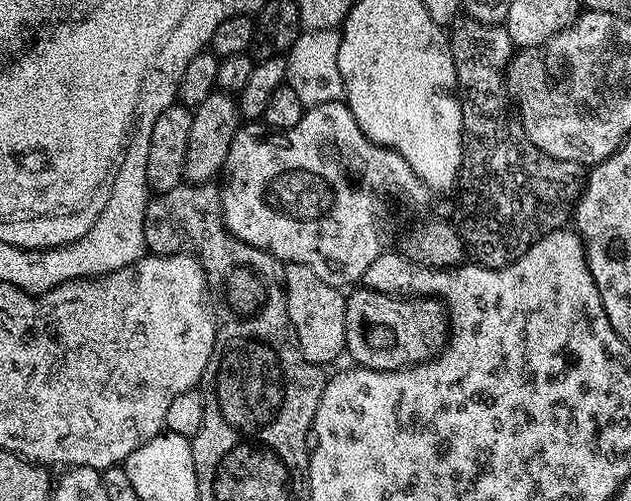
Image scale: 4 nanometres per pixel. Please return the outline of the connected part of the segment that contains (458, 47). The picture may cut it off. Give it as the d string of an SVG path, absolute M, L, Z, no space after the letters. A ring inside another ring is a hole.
M464 18L454 24L450 32L451 56L455 62L455 86L463 114L463 163L459 166L459 223L457 230L463 237L474 262L484 267L504 267L520 259L534 243L549 233L568 226L575 200L587 184L584 164L549 157L523 134L512 104L505 78L507 64L513 58L513 44L506 26L485 25L476 19Z

